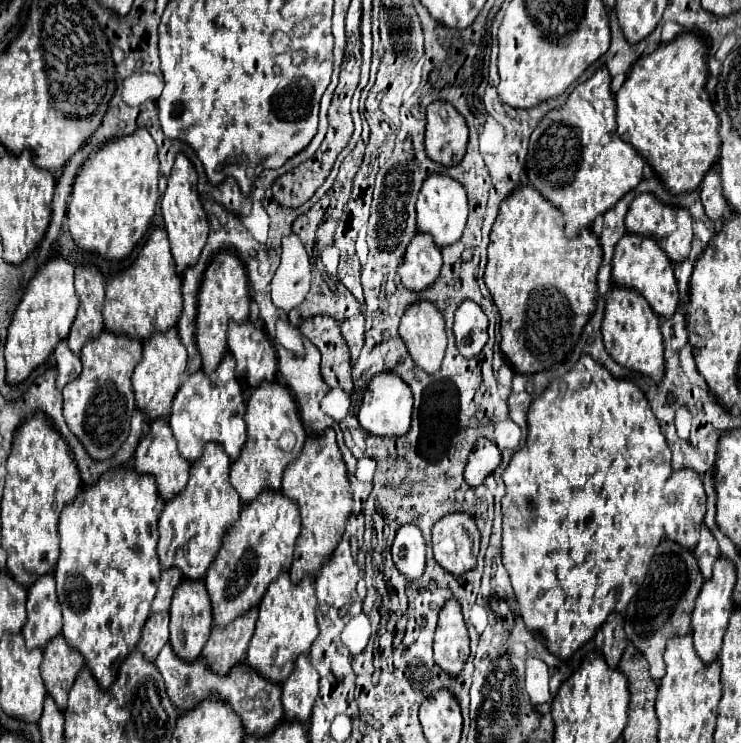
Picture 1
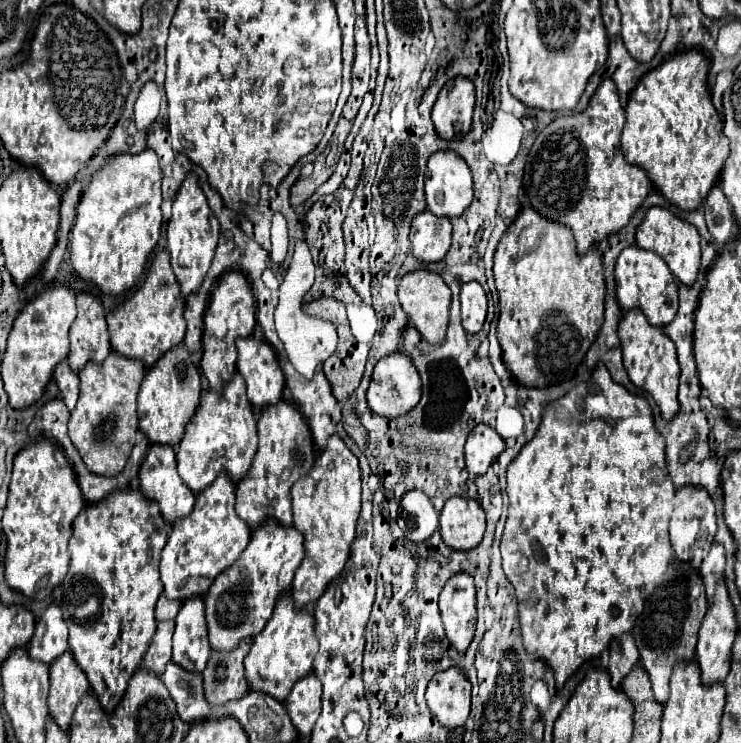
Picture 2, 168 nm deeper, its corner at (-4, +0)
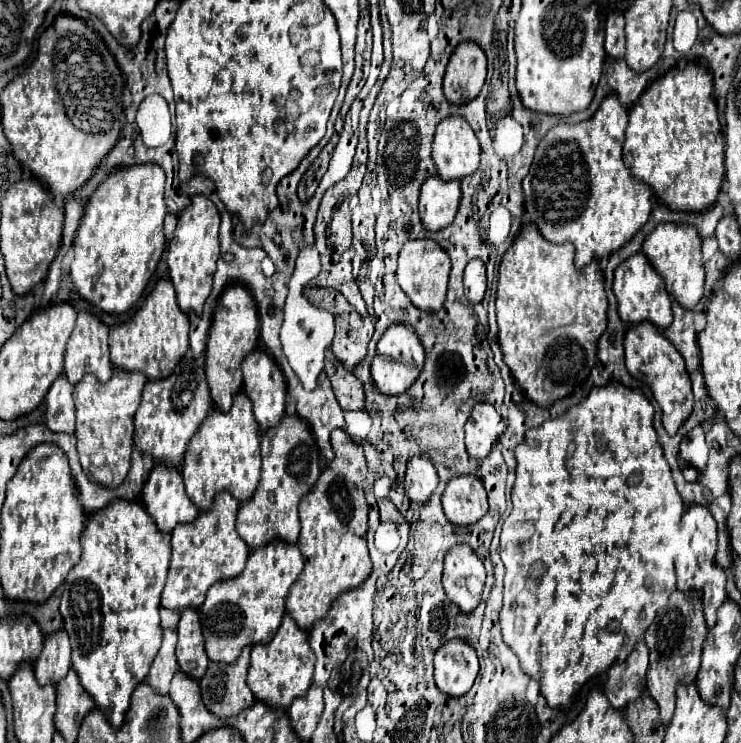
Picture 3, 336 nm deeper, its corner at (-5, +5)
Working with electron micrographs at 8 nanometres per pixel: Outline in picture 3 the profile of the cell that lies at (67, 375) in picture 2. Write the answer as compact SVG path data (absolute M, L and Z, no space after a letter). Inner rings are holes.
M61 374L45 396L47 412L45 422L53 432L73 434L75 430L75 406L73 406L73 384Z

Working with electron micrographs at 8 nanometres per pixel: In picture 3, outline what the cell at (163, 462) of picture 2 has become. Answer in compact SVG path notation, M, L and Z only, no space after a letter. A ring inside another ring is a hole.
M155 464L143 486L143 506L161 532L197 518L199 508L189 500L181 472L175 466Z

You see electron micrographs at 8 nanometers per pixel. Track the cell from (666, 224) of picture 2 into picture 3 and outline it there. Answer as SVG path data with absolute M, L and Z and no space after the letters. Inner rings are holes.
M675 222L659 224L651 234L645 236L643 242L643 254L653 262L659 274L663 274L667 292L685 308L693 308L703 296L705 270L701 264L701 244L703 240L693 224L675 224Z

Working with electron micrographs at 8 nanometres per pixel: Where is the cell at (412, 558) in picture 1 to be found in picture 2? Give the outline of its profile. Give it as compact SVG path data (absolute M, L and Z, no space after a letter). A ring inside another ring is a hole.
M422 489L406 491L400 501L398 525L412 543L426 541L438 529L438 511Z

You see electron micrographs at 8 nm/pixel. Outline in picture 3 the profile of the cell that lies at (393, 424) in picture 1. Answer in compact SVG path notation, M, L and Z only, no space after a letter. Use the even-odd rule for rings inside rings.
M397 324L397 326L391 326L379 340L377 352L375 352L375 358L371 364L371 376L381 394L401 396L413 386L413 382L421 374L423 362L425 362L425 352L423 352L423 346L421 346L419 338L415 336L415 332L403 324Z

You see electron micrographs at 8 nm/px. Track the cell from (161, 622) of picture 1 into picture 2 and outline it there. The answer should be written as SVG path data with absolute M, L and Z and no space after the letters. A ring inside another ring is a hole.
M160 621L158 623L158 629L156 629L154 639L150 643L150 649L142 661L142 667L154 675L162 675L162 669L166 669L166 665L170 663L172 633L174 633L174 621Z

